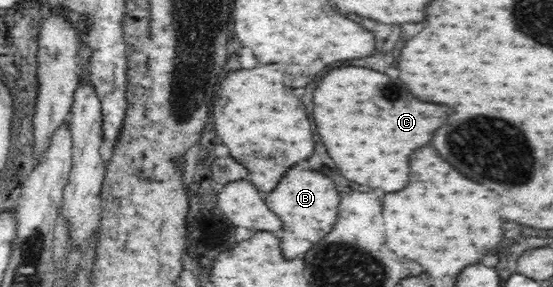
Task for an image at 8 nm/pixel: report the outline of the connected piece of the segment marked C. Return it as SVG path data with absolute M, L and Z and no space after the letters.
M343 66L325 74L315 88L313 104L317 132L341 174L351 182L381 188L385 192L399 192L407 186L411 152L425 146L433 138L433 132L447 120L447 114L453 112L451 108L443 108L441 104L427 104L417 100L399 78L389 78L381 72L361 66Z

